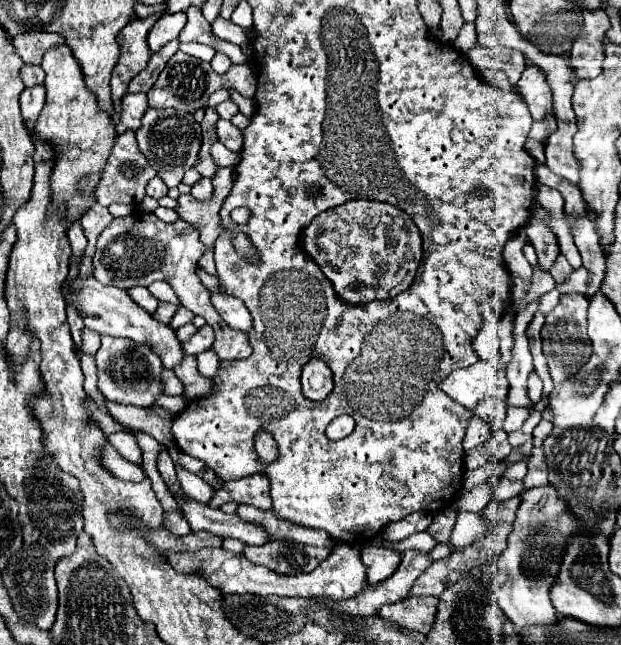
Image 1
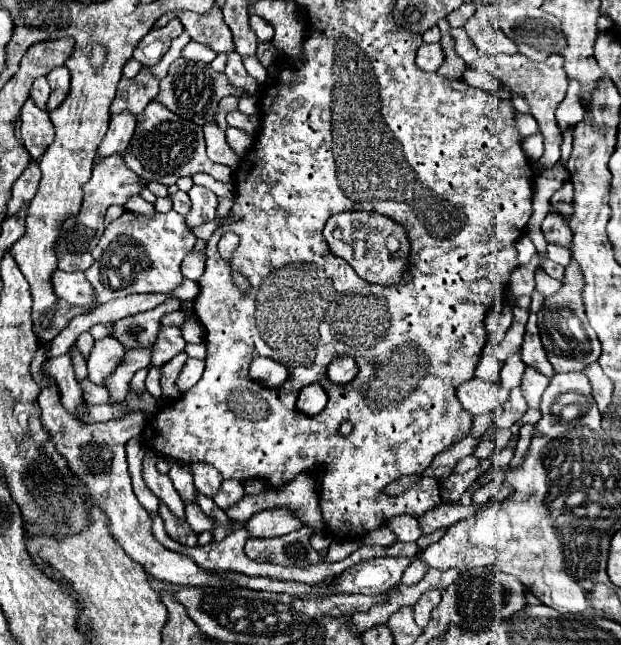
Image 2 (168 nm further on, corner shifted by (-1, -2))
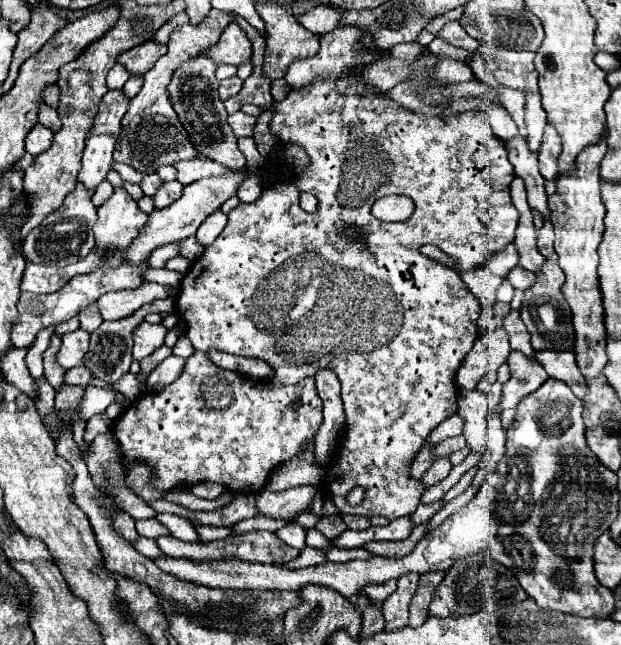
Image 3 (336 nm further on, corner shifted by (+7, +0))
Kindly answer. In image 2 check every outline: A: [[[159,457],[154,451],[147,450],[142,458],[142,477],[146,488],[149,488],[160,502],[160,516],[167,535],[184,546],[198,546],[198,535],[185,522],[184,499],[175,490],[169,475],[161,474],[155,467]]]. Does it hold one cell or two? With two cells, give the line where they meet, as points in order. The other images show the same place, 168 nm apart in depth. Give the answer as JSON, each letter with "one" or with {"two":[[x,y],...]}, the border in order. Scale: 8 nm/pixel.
{"A":{"two":[[160,504],[162,503],[176,517],[184,521]]}}

